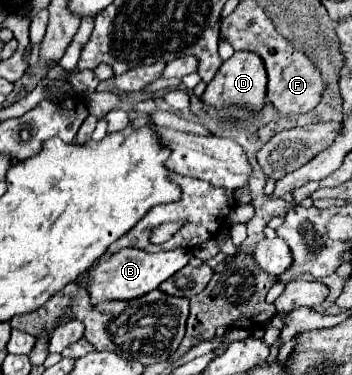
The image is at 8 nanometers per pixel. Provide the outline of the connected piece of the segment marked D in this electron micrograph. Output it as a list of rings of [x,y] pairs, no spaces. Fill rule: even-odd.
[[[234,52],[230,60],[222,64],[216,78],[206,86],[206,92],[202,94],[202,102],[206,102],[212,108],[224,108],[224,106],[240,106],[246,110],[260,112],[266,106],[266,70],[264,62],[250,52]]]

